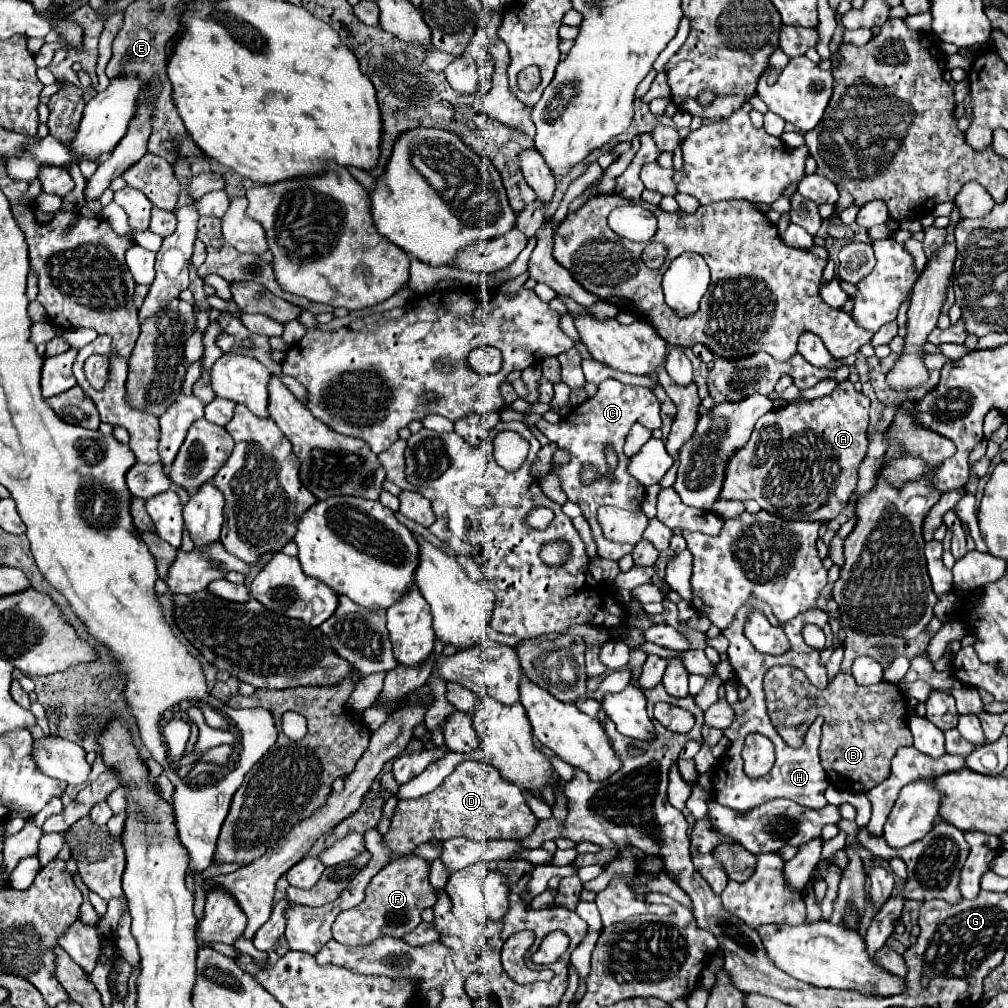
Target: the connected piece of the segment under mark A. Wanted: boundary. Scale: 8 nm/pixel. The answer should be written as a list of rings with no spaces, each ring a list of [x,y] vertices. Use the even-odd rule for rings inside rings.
[[[847,379],[837,385],[831,395],[811,399],[811,401],[791,401],[785,407],[773,409],[765,413],[753,433],[751,439],[733,453],[729,465],[725,469],[725,481],[721,487],[721,499],[737,499],[747,501],[755,499],[763,511],[773,513],[775,517],[787,521],[831,521],[841,509],[847,505],[855,485],[857,485],[857,469],[865,459],[867,449],[867,427],[869,427],[869,397],[855,391],[853,383]]]

